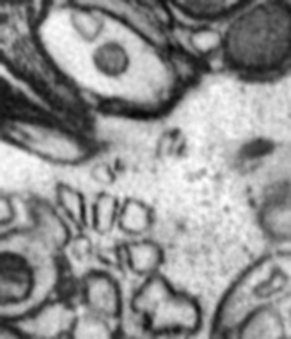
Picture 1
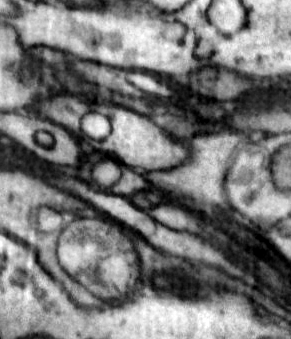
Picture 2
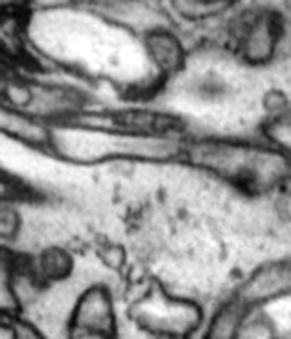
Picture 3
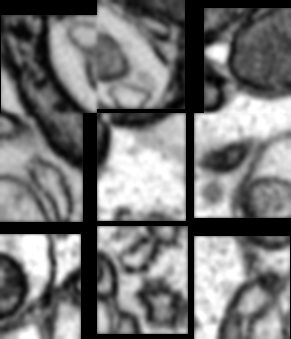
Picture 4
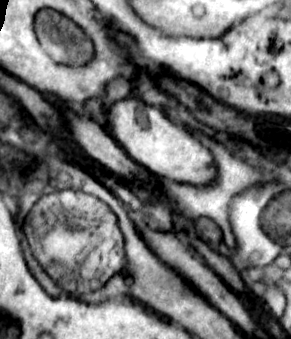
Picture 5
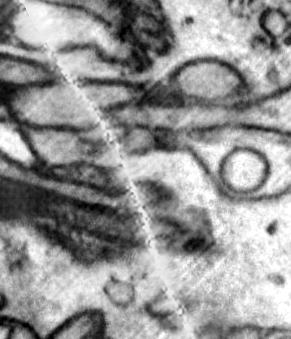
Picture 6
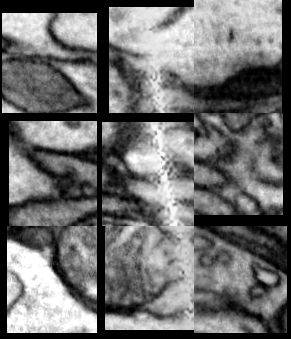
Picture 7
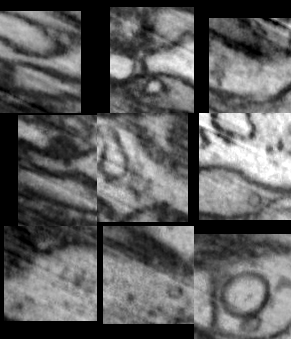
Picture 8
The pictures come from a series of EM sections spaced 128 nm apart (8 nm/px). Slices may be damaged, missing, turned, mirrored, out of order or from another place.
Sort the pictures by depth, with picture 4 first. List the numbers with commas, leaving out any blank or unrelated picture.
4, 1, 3, 6, 8, 2, 5, 7

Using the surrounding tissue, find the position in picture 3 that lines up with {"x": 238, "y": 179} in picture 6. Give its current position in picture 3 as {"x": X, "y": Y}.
{"x": 240, "y": 185}

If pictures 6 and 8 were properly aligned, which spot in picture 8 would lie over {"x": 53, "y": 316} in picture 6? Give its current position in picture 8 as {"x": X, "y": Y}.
{"x": 142, "y": 192}

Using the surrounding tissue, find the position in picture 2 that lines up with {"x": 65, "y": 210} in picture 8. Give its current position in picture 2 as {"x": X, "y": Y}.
{"x": 48, "y": 208}

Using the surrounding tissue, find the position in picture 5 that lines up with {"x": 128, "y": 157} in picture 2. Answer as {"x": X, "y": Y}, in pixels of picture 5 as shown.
{"x": 133, "y": 152}

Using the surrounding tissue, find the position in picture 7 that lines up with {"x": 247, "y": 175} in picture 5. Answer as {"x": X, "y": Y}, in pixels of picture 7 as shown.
{"x": 234, "y": 124}

